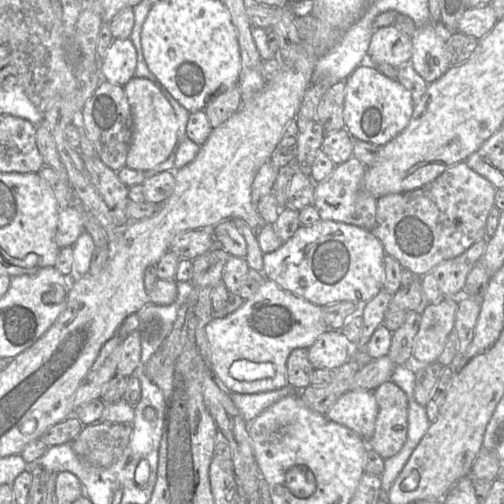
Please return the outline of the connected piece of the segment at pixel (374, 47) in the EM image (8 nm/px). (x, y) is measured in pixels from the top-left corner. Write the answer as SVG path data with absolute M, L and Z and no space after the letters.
M395 24L375 28L368 48L368 57L376 64L398 67L412 57L411 37Z

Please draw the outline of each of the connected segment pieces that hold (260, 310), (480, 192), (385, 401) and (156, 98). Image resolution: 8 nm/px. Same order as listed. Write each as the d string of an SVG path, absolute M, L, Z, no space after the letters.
M266 279L256 294L245 300L236 311L224 317L214 317L206 326L211 350L211 371L218 384L228 392L255 394L284 388L289 385L287 360L291 351L310 348L326 330L328 327L321 306L287 292L274 281Z
M465 161L446 169L427 185L412 191L389 194L378 199L376 225L373 234L380 240L387 255L422 277L444 260L464 253L474 243L486 239L486 221L495 206L496 188L483 176L471 169Z
M392 380L374 390L378 414L373 436L366 441L383 459L396 455L407 439L408 400L404 391Z
M133 77L125 86L133 117L133 136L129 147L126 166L146 172L167 160L171 154L178 134L176 114L159 88L147 78Z

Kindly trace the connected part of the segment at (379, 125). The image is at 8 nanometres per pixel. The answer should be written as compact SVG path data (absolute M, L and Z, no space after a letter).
M363 63L345 80L344 123L352 137L383 146L408 125L415 103L411 93L397 79L391 79L378 70L376 66Z

